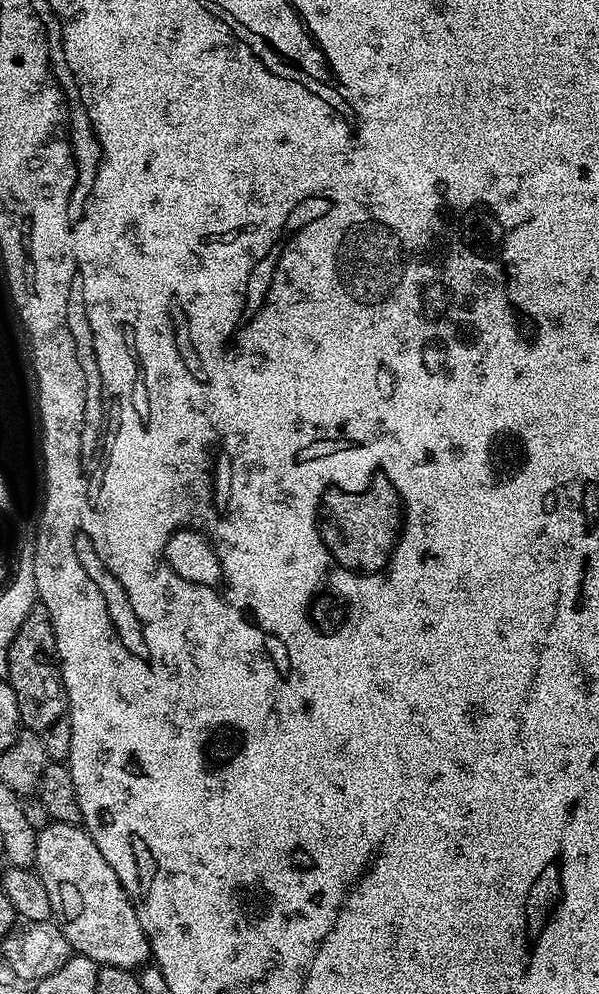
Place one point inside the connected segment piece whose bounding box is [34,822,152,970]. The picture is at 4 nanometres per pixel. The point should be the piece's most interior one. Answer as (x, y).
(94, 912)

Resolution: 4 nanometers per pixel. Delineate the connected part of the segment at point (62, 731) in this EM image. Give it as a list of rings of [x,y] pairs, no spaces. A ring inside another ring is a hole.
[[[43,606],[32,607],[29,616],[14,634],[9,648],[6,679],[18,698],[21,725],[38,737],[53,761],[64,762],[70,754],[72,731],[68,717],[68,696],[54,659],[55,647],[50,614]]]

